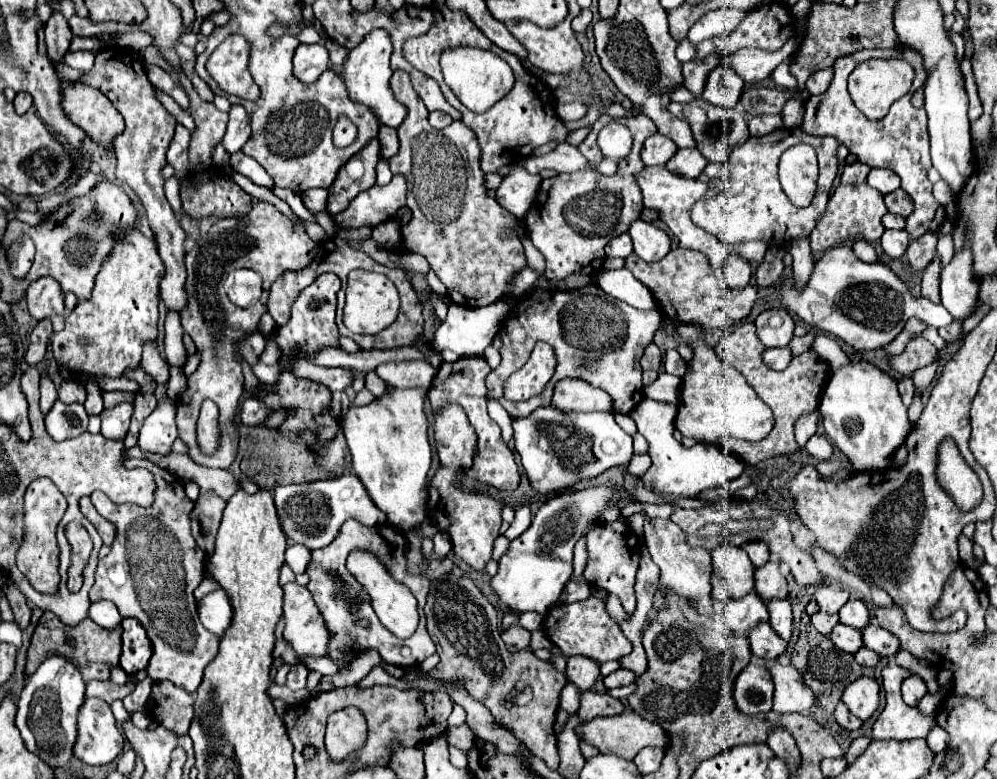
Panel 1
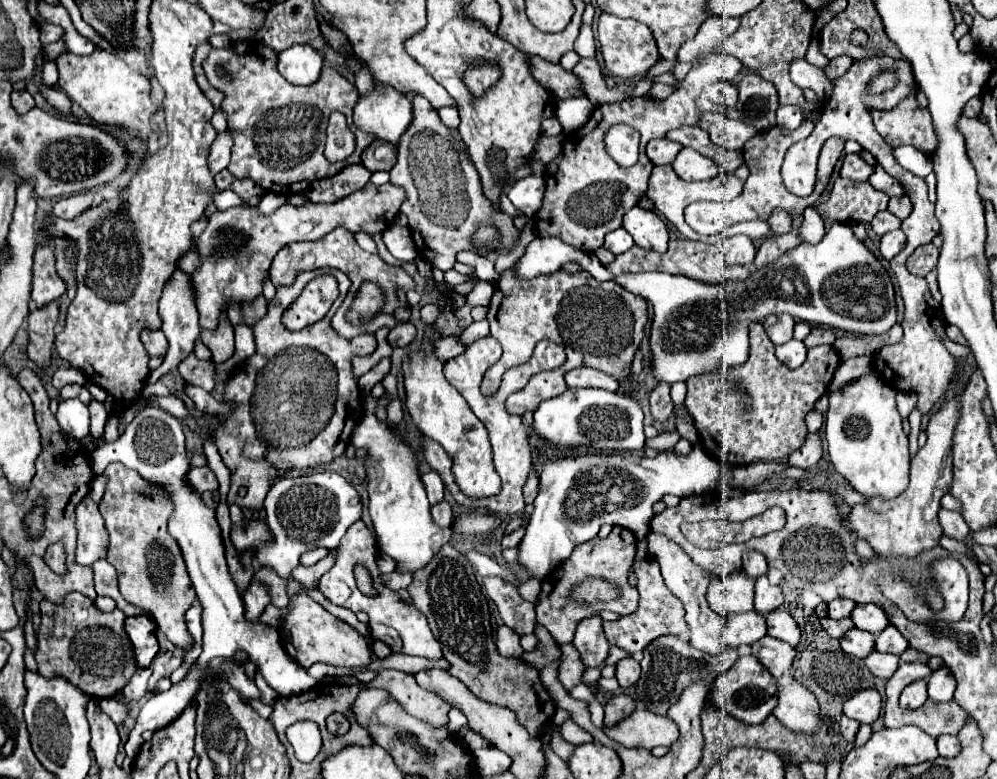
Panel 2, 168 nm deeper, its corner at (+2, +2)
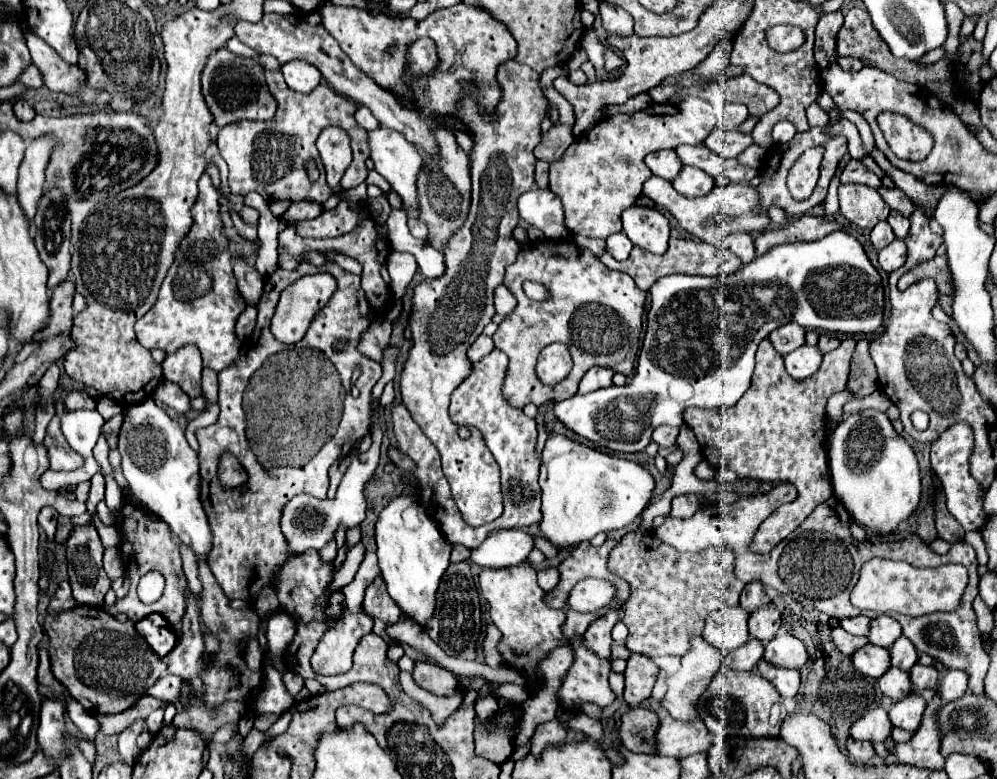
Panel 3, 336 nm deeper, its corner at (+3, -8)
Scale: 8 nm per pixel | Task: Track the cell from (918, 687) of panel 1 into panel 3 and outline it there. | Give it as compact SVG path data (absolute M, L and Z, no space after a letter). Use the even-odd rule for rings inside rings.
M910 694L908 698L904 698L892 706L890 720L896 728L916 732L920 722L922 722L924 708L926 708L926 700L918 694Z

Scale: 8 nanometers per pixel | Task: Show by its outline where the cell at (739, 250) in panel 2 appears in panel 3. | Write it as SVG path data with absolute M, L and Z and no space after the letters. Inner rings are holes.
M740 232L740 234L730 234L722 240L722 246L732 250L736 256L740 256L740 260L744 264L752 262L752 258L756 258L756 252L754 252L754 238L752 234L748 232Z

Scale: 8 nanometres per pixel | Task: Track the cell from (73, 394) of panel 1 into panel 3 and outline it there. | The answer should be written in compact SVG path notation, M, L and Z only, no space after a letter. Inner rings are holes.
M74 390L66 396L66 408L68 410L94 410L96 408L96 400L84 392L84 390Z

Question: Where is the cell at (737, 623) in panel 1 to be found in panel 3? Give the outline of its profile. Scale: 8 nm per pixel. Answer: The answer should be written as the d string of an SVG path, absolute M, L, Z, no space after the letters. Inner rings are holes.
M752 638L744 646L740 646L740 650L736 650L736 654L728 654L728 658L724 658L722 664L730 670L748 670L750 672L758 666L758 662L762 660L762 654L764 654L762 642L756 642Z

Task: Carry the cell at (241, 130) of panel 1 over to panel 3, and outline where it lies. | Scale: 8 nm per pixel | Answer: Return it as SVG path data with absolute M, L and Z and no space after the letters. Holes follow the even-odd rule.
M208 174L198 182L200 194L192 206L192 228L182 238L174 262L162 282L156 304L134 324L136 338L144 348L162 348L168 354L184 344L196 344L202 352L206 368L220 372L232 366L240 356L240 340L234 332L238 316L244 312L246 302L238 294L236 278L232 272L232 254L220 218L218 190Z

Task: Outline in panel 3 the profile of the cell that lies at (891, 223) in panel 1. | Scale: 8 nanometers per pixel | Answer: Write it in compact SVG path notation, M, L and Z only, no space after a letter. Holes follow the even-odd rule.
M880 222L880 224L876 224L874 230L872 230L872 244L874 244L876 250L882 250L882 248L888 246L894 238L896 238L896 236L894 236L894 232L892 232L892 228L890 228L888 222Z

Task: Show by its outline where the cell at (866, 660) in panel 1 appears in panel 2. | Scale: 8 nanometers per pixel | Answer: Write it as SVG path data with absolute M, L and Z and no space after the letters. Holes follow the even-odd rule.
M873 650L869 656L863 658L863 662L871 670L873 676L879 676L879 678L887 680L887 676L893 676L893 672L897 670L899 658L893 656L893 654L881 654L881 652Z

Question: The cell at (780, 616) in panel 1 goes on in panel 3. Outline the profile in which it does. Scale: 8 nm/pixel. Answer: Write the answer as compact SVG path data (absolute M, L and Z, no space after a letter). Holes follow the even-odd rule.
M780 632L772 642L766 644L764 660L778 668L800 670L808 660L808 652L798 638L788 632Z

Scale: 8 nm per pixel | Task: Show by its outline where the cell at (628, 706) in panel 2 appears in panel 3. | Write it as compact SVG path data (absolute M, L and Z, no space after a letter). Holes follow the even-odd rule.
M632 708L622 714L620 724L620 738L622 746L630 752L642 752L656 756L656 730L658 730L658 716L646 708Z

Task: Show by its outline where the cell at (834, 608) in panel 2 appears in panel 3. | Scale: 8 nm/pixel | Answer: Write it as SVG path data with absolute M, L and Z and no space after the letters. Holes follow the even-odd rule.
M868 616L844 618L844 620L840 620L840 626L854 636L866 636L870 632L870 618Z

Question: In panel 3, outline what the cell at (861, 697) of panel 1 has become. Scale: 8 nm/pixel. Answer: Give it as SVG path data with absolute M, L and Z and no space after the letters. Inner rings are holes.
M884 708L870 710L864 718L858 718L852 724L852 738L854 740L868 740L868 742L884 742L892 734L892 722Z

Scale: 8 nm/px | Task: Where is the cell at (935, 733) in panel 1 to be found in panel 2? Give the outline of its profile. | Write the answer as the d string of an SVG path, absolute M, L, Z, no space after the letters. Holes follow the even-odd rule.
M943 734L937 738L937 750L941 756L957 756L957 752L961 750L961 744L959 744L959 738L957 736L951 736L951 734Z

